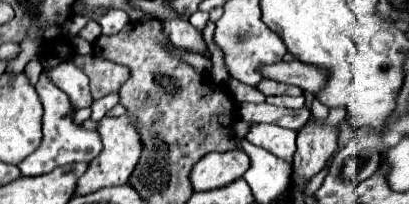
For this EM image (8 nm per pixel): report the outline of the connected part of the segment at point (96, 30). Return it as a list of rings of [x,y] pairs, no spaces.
[[[89,21],[87,25],[85,25],[85,29],[81,29],[81,33],[79,33],[83,39],[87,39],[87,41],[97,41],[99,39],[99,35],[101,35],[101,25],[97,23],[97,21]]]

